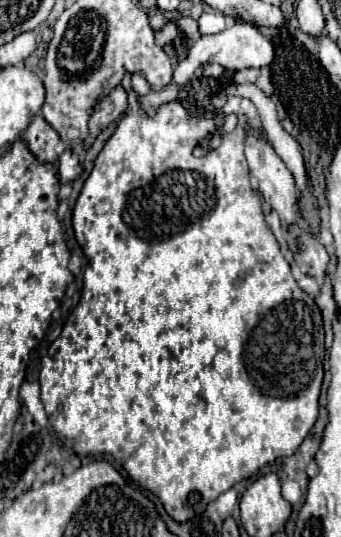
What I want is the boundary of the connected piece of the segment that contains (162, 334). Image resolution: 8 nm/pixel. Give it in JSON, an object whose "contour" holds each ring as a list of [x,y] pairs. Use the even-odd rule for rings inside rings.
{"contour":[[[134,89],[128,91],[128,109],[100,151],[94,169],[74,205],[74,233],[88,259],[82,297],[78,307],[68,317],[60,337],[50,345],[48,355],[42,359],[38,379],[40,399],[56,435],[62,437],[66,445],[72,447],[78,455],[106,453],[122,465],[126,461],[124,469],[130,473],[130,477],[148,491],[156,493],[168,515],[176,521],[188,521],[194,515],[204,513],[210,501],[214,501],[220,493],[228,491],[238,481],[252,477],[278,457],[294,455],[318,417],[318,395],[324,377],[324,327],[320,309],[292,277],[290,263],[286,261],[276,235],[266,223],[262,197],[250,185],[250,171],[244,157],[244,133],[248,133],[248,129],[262,129],[262,121],[254,103],[244,97],[228,97],[226,105],[214,111],[188,107],[188,101],[176,99],[160,105],[156,115],[148,115],[140,107],[140,95]],[[232,113],[238,117],[238,125],[232,133],[222,133],[224,121]],[[214,133],[222,135],[222,145],[202,159],[194,157],[194,147]]]}

